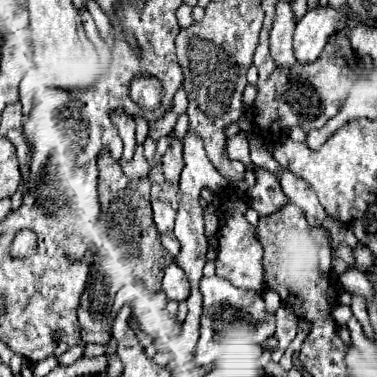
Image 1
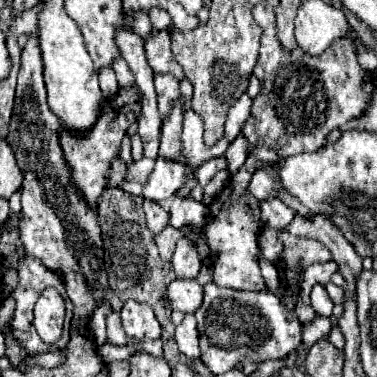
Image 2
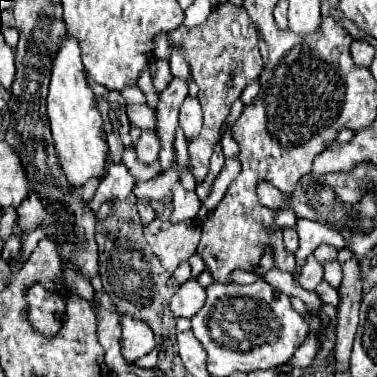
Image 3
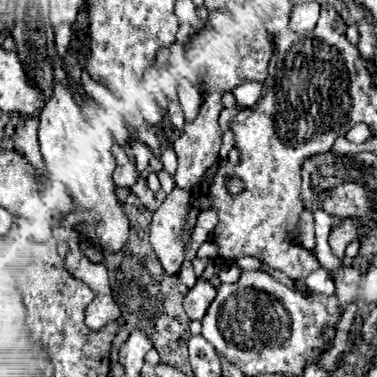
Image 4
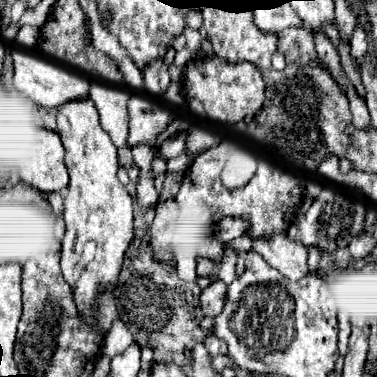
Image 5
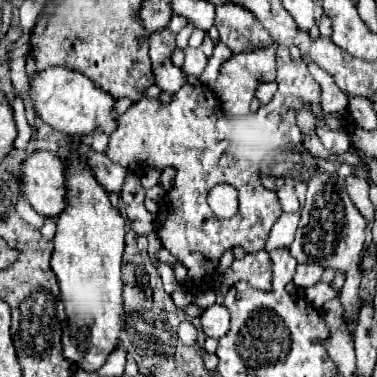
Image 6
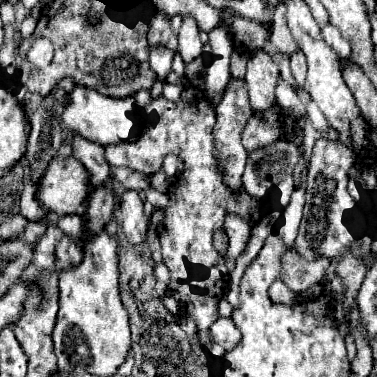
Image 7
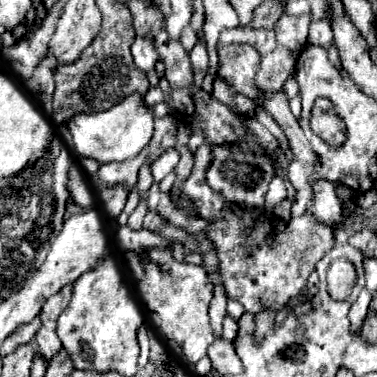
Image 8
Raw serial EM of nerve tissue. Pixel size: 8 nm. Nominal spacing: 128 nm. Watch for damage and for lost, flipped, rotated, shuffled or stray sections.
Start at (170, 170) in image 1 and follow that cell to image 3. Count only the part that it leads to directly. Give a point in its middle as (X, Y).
(169, 103)

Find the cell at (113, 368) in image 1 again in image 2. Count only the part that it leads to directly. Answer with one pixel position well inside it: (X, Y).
(118, 371)

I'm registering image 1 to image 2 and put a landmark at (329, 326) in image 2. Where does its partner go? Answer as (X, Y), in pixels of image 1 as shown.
(327, 320)

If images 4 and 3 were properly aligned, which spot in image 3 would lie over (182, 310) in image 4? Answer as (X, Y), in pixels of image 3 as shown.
(176, 316)

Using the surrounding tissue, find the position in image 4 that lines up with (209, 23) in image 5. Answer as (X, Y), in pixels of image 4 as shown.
(215, 12)

